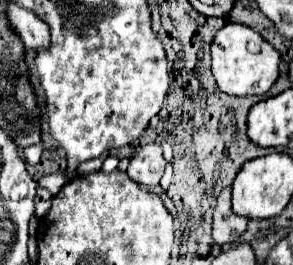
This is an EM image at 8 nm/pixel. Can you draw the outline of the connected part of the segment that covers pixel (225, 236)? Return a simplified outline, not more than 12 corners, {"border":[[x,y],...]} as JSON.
{"border":[[231,188],[217,198],[213,238],[233,244],[247,230],[249,218],[231,210]]}

